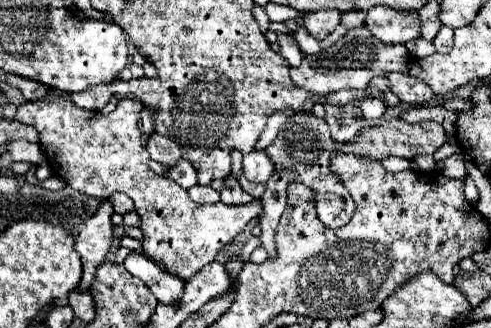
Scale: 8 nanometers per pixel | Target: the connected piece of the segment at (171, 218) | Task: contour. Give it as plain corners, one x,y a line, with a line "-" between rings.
53,89
39,101
29,101
19,107
17,121
33,125
39,131
41,147
47,163
57,177
79,193
93,197
109,197
109,193
125,193
133,199
135,211
141,219
143,253
151,261
159,261
171,275
189,281
203,265
211,263
215,255
229,245
247,223
261,215
261,201
247,205
199,205
189,199
187,191
173,179
159,177
149,169
149,151
141,143
139,113
143,103
139,99
123,97
117,107
103,115
77,107
69,93

